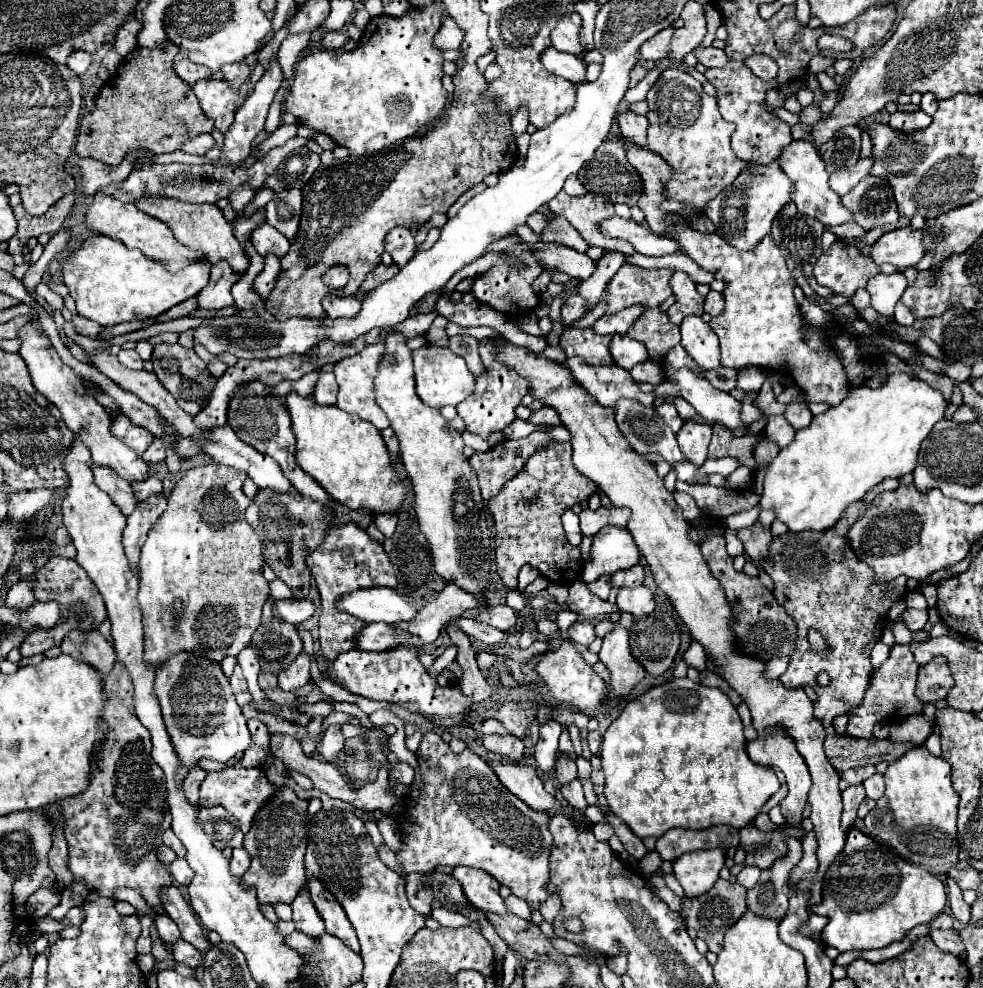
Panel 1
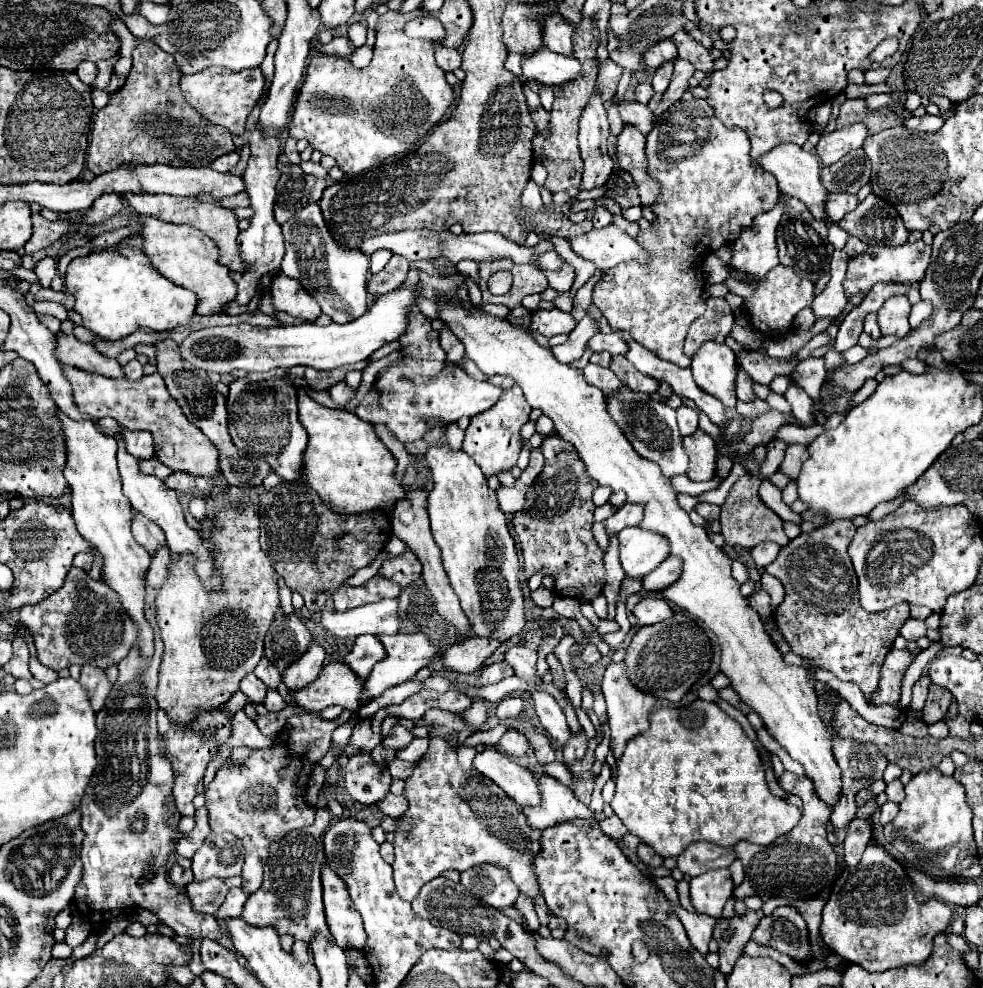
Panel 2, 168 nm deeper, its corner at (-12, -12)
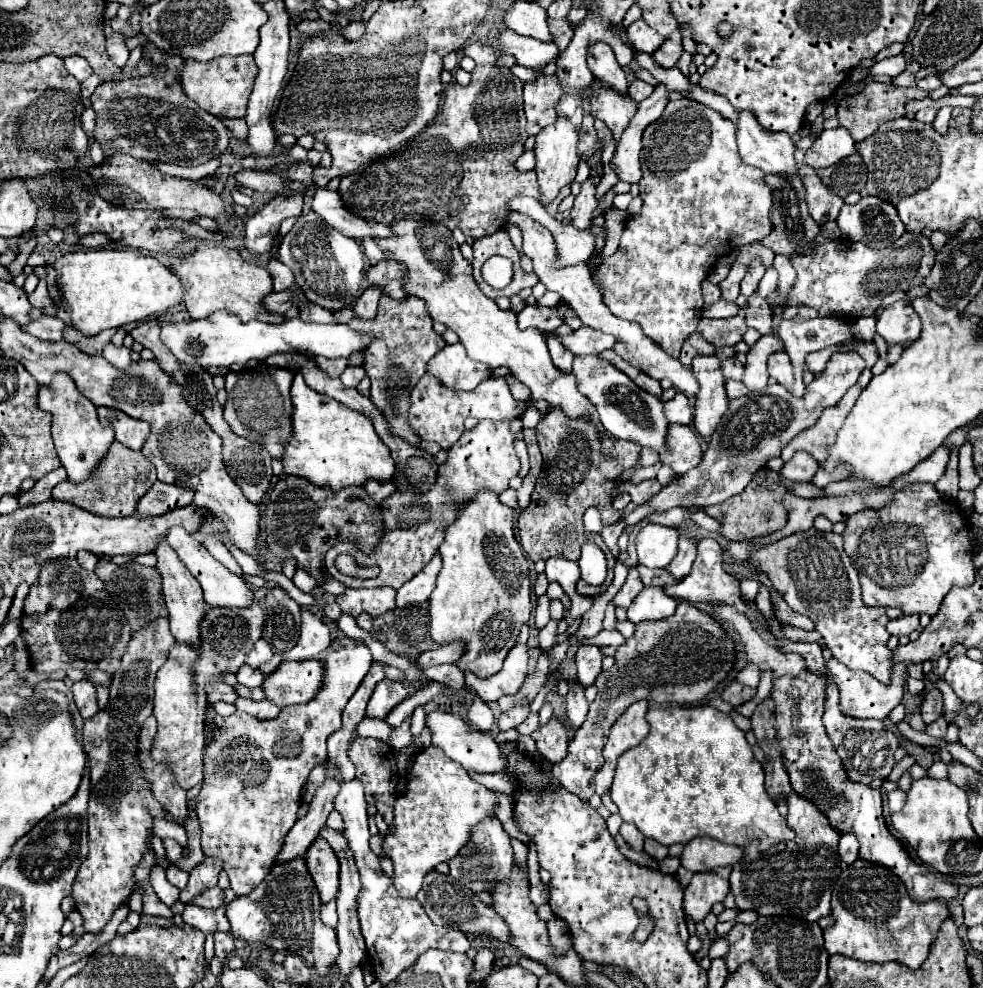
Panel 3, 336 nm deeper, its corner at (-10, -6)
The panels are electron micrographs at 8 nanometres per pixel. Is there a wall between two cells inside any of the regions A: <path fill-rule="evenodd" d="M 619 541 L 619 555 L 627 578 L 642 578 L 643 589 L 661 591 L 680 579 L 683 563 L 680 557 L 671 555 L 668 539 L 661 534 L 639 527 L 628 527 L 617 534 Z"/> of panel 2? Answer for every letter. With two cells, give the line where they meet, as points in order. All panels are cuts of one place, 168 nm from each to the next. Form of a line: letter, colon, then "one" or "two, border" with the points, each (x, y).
A: two, border (671, 555), (668, 555), (642, 578)

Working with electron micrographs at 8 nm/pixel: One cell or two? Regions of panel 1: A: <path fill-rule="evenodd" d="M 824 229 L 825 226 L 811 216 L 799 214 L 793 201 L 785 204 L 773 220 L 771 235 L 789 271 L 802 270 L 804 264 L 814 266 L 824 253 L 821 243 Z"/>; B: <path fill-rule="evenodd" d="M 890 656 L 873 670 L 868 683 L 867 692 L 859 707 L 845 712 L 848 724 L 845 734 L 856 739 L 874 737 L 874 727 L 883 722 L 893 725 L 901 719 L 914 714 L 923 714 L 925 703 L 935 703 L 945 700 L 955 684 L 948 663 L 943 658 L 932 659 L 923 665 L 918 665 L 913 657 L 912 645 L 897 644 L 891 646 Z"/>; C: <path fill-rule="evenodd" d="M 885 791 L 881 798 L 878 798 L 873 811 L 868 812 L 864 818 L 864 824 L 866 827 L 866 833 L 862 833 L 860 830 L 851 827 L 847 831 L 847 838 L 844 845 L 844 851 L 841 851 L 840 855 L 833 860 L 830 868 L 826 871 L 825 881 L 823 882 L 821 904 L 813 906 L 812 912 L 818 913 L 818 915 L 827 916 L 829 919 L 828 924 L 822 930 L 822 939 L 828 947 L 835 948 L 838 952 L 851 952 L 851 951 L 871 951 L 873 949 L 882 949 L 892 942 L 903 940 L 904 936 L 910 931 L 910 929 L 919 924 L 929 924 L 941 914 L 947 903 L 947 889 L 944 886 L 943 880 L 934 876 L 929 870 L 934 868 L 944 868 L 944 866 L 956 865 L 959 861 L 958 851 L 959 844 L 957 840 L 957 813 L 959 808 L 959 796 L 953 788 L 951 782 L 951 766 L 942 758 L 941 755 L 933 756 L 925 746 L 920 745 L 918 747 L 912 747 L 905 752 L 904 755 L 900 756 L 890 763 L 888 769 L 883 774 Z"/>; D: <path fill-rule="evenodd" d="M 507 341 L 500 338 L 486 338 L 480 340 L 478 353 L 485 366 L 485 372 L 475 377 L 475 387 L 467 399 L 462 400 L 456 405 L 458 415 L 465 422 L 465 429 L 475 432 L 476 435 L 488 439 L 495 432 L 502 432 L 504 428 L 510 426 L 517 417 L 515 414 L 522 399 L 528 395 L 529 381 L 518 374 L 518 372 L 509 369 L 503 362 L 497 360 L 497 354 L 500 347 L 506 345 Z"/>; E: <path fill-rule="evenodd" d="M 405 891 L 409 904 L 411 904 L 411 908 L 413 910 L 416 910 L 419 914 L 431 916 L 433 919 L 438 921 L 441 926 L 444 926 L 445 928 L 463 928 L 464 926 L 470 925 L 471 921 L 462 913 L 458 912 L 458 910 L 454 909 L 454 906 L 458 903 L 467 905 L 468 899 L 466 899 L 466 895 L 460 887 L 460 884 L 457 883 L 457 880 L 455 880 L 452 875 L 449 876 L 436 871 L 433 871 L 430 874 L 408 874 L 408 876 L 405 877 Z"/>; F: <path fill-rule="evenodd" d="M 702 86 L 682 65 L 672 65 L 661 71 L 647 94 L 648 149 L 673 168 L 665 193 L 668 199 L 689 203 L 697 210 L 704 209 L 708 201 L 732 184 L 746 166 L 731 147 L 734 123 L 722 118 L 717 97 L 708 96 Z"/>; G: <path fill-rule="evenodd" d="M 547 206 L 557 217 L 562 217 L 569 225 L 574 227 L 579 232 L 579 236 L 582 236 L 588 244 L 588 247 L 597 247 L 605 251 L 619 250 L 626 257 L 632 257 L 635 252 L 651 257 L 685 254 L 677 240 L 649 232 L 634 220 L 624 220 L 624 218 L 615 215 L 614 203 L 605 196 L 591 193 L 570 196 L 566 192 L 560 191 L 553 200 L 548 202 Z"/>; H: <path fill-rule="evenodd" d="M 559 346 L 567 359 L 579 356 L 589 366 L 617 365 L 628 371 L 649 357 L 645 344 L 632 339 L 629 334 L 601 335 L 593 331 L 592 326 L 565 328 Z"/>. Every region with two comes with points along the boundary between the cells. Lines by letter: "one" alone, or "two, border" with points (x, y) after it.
A: one
B: two, border (920, 665), (916, 673), (914, 692), (924, 703)
C: two, border (866, 834), (876, 840), (886, 842), (901, 857), (927, 871)
D: one
E: two, border (453, 909), (443, 905), (436, 905), (429, 915)
F: one
G: two, border (615, 215), (604, 219), (600, 223), (600, 229), (614, 238), (626, 240), (636, 251)
H: two, border (612, 335), (608, 351), (615, 364)

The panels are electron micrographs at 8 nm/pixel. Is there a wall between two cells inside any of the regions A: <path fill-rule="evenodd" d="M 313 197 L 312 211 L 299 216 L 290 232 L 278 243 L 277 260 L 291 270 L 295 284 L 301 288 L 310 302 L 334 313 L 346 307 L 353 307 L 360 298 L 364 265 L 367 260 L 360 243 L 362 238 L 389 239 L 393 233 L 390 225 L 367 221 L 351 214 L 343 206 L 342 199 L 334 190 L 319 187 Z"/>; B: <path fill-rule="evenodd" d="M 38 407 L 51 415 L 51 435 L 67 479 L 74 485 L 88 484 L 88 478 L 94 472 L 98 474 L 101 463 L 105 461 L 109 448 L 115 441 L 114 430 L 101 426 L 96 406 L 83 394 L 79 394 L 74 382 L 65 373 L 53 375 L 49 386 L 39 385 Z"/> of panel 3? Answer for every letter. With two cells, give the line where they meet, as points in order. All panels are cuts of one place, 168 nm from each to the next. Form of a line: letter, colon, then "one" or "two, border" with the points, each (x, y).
A: two, border (312, 211), (315, 211), (327, 223), (336, 227), (345, 235), (353, 237), (359, 242)
B: one

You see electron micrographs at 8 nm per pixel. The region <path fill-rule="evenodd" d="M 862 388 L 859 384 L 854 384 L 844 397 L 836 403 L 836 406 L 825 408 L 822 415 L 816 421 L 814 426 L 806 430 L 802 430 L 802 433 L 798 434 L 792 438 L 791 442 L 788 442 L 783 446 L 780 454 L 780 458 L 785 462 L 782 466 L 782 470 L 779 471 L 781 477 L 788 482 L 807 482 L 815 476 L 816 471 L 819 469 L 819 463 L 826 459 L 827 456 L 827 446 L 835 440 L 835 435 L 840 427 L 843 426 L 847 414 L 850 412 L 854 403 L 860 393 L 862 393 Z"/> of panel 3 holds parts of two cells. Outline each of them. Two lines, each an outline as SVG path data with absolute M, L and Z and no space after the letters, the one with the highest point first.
M854 384L836 403L836 406L825 408L814 426L802 430L802 433L783 446L780 458L786 463L794 453L804 451L818 463L826 459L827 446L834 442L837 431L843 426L847 414L854 407L854 403L862 390L859 384Z
M798 451L788 462L784 463L779 471L781 477L788 482L807 482L815 476L819 463L810 454Z

